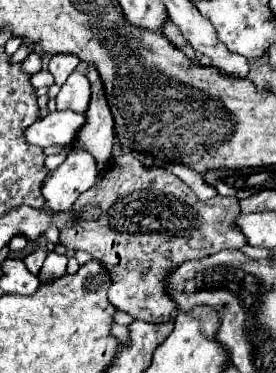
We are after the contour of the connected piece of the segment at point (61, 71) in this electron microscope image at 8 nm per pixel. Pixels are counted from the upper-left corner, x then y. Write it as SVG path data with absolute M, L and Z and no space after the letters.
M66 53L52 55L52 59L48 63L48 71L54 75L56 85L64 85L64 81L78 67L78 63L80 63L80 59L76 55L66 55Z

